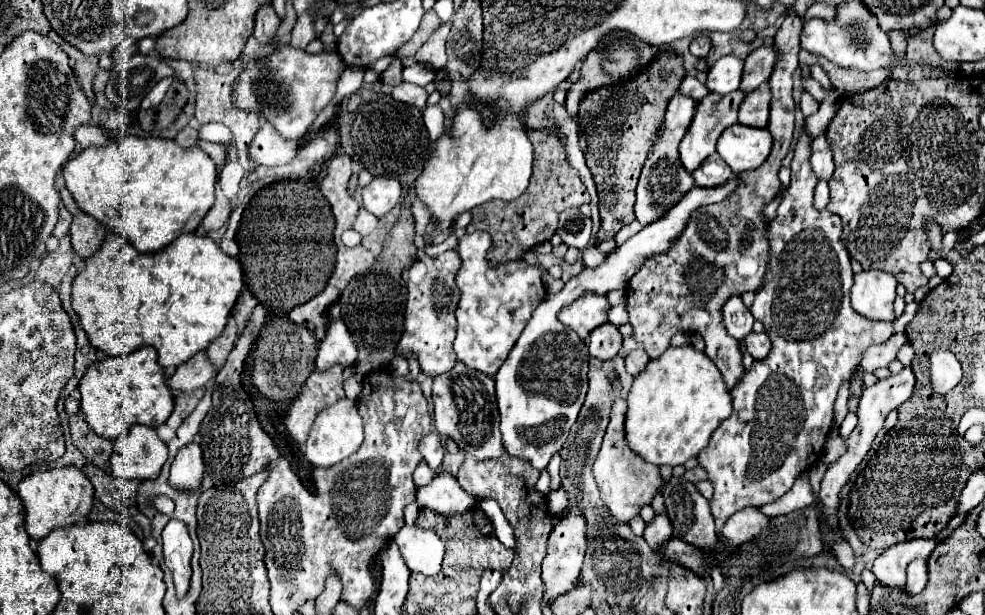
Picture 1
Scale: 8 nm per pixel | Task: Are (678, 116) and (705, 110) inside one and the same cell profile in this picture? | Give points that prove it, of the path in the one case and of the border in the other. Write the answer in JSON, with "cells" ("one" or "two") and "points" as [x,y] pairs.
{"cells":"two","points":[[692,173],[685,170],[685,167],[682,165],[679,144],[692,122],[697,102]]}

